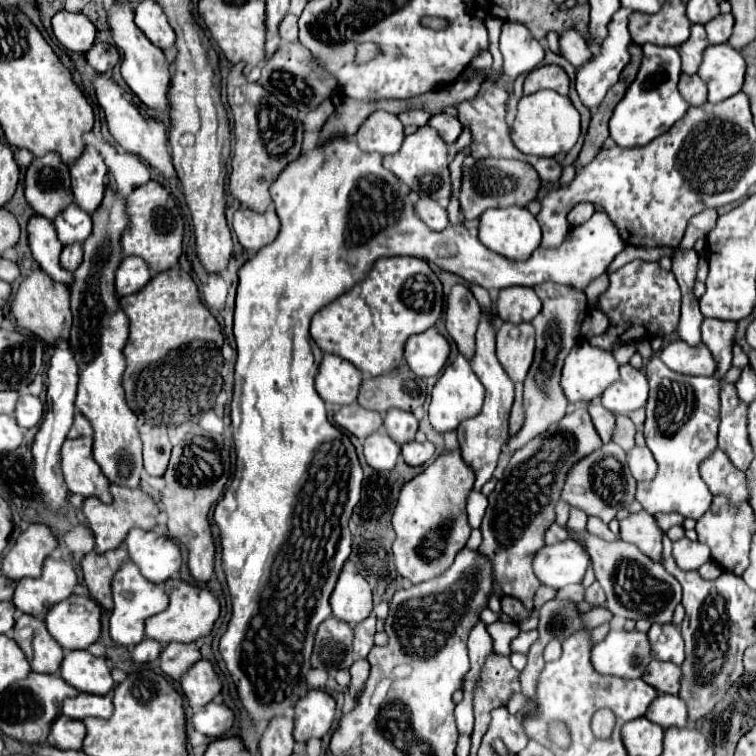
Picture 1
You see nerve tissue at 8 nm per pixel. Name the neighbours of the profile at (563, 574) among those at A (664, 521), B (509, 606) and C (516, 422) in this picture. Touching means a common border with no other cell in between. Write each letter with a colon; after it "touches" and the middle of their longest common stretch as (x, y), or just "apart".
A: apart
B: apart
C: apart

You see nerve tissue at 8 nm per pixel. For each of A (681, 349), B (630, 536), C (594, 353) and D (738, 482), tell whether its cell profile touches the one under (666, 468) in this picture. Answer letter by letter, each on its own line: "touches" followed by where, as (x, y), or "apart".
A: touches (681, 372)
B: touches (648, 512)
C: apart
D: touches (701, 475)

